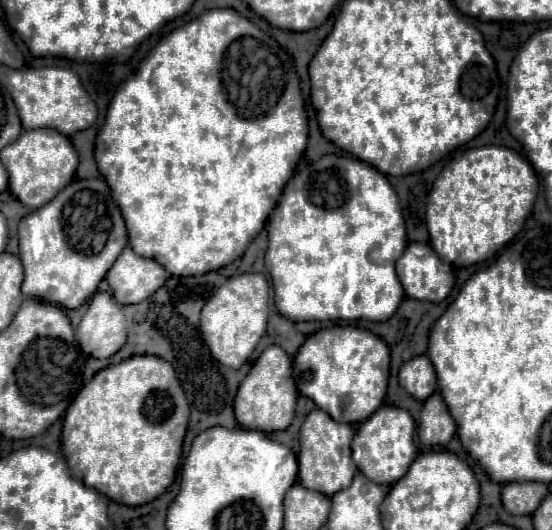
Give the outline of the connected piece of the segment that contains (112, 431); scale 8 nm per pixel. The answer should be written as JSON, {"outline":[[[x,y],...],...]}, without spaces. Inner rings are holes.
{"outline":[[[135,355],[119,365],[101,369],[69,405],[63,421],[63,455],[77,481],[97,489],[123,505],[143,505],[159,497],[175,479],[183,437],[189,421],[189,403],[173,367],[155,355]]]}

